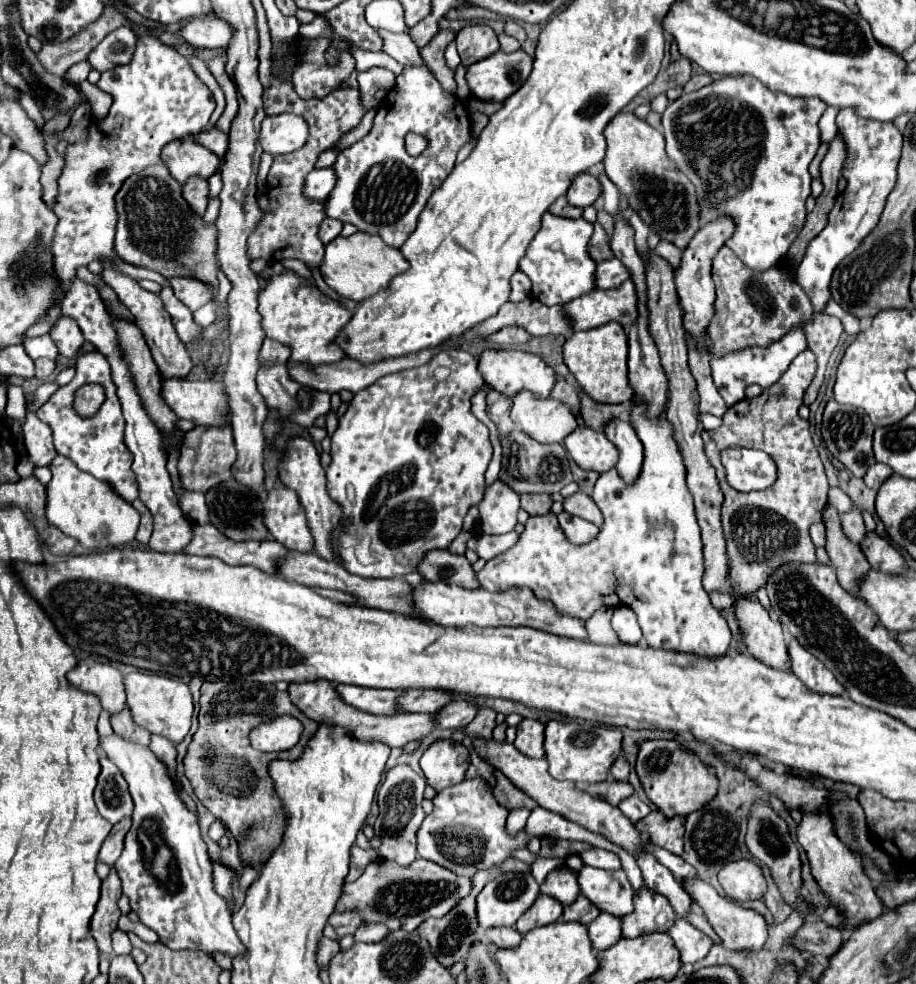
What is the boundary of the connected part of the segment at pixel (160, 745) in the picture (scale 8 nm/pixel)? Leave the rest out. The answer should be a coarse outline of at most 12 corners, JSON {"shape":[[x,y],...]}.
{"shape":[[152,736],[150,748],[176,778],[176,744]]}

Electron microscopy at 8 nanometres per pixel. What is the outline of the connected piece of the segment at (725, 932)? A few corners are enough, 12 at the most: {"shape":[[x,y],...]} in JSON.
{"shape":[[698,876],[682,880],[724,948],[758,950],[766,920]]}

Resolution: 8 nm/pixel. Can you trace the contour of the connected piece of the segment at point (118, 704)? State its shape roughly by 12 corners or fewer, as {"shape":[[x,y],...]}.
{"shape":[[84,658],[66,678],[112,714],[126,702],[124,674]]}

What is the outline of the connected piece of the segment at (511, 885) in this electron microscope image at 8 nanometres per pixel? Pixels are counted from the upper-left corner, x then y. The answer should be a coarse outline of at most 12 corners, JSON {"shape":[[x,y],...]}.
{"shape":[[532,874],[478,894],[482,928],[514,926],[540,894]]}

